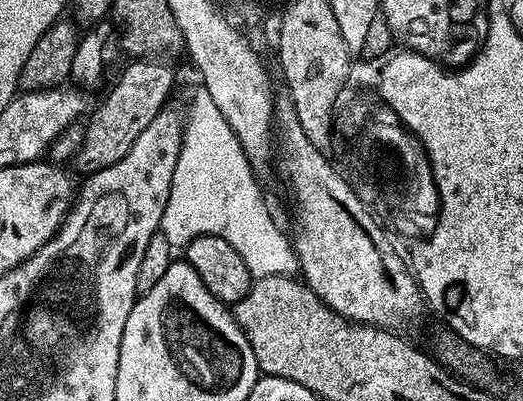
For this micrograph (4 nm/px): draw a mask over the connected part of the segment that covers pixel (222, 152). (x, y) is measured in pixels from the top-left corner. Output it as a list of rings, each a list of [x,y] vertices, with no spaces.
[[[196,88],[185,107],[181,152],[177,158],[177,170],[173,170],[173,186],[169,190],[169,202],[165,202],[165,214],[159,223],[159,231],[169,238],[175,250],[186,249],[187,244],[198,236],[225,238],[225,242],[229,242],[229,246],[241,254],[245,266],[249,266],[249,274],[255,280],[266,276],[295,276],[299,272],[299,259],[296,258],[294,245],[288,233],[286,236],[279,229],[278,222],[271,217],[271,208],[255,181],[256,169],[248,160],[237,134],[233,134],[233,126],[225,122],[221,110],[217,110],[206,88]]]

